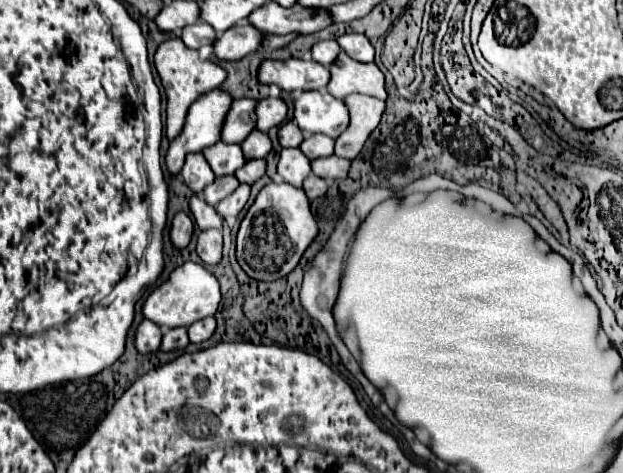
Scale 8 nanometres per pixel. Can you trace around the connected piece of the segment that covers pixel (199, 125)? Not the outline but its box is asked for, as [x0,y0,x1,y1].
[166,89,232,175]

